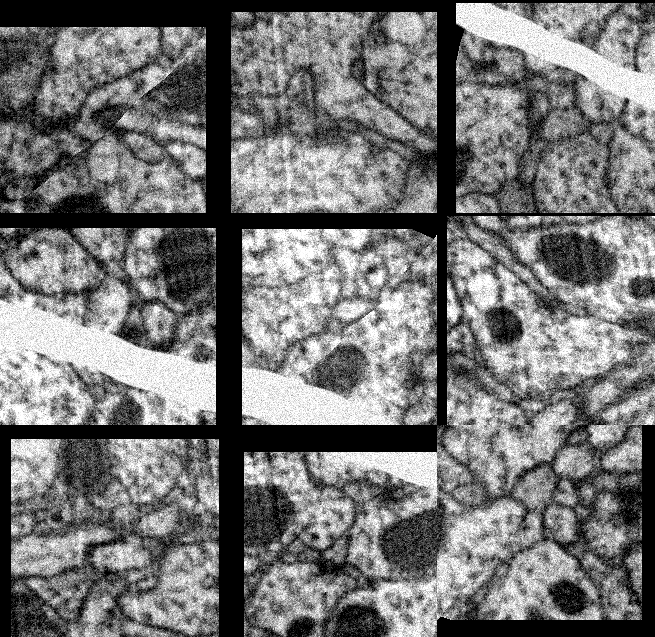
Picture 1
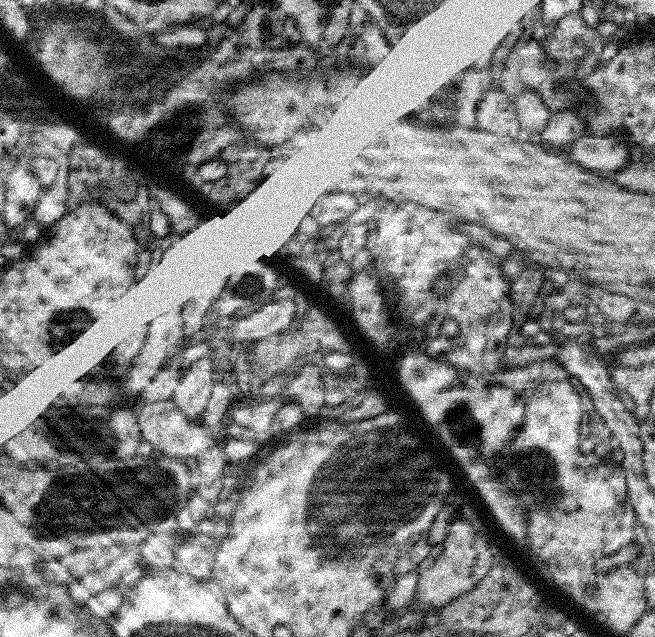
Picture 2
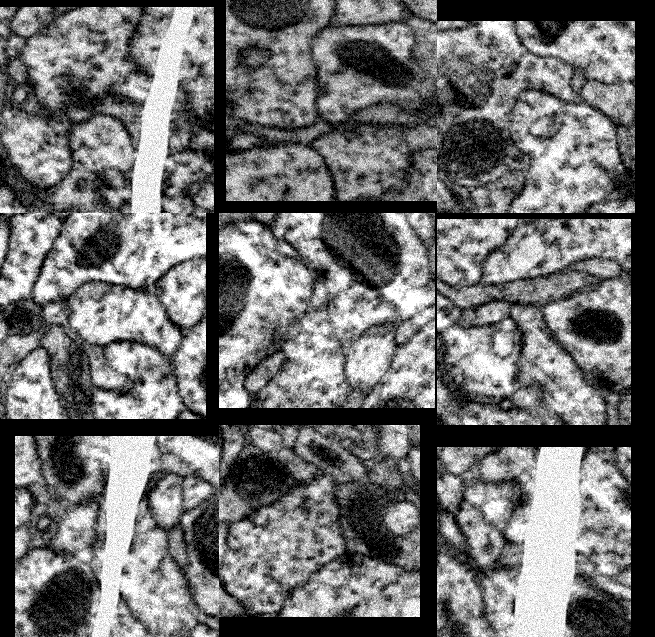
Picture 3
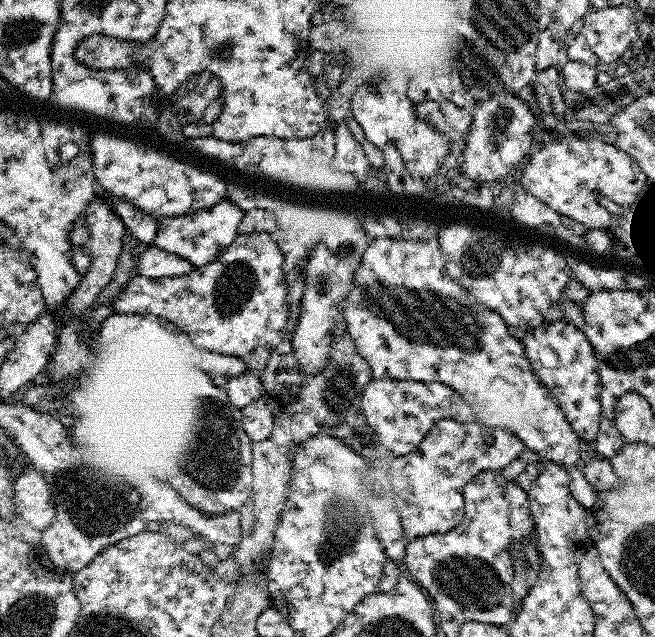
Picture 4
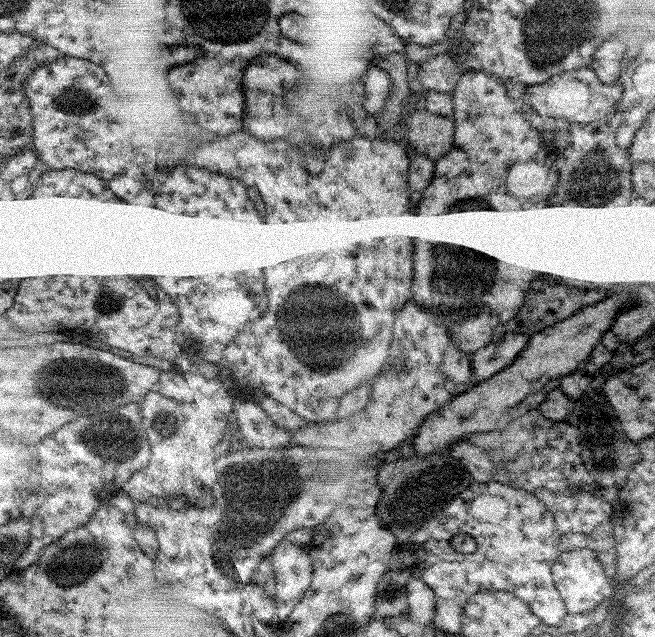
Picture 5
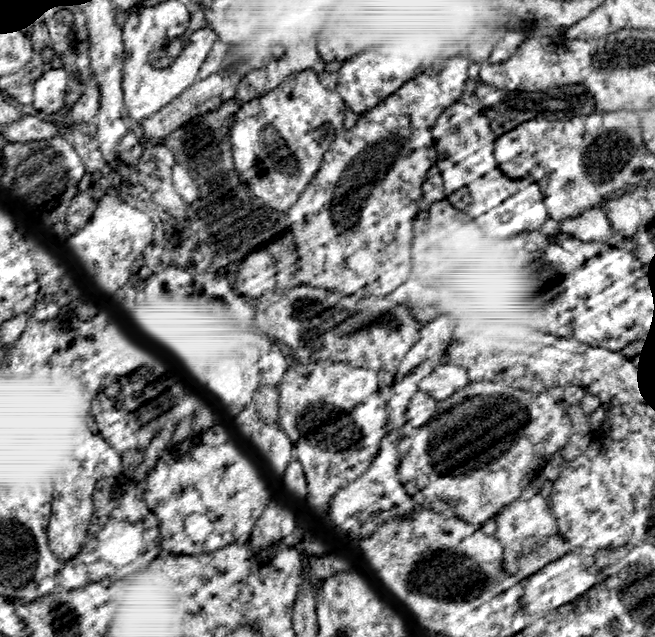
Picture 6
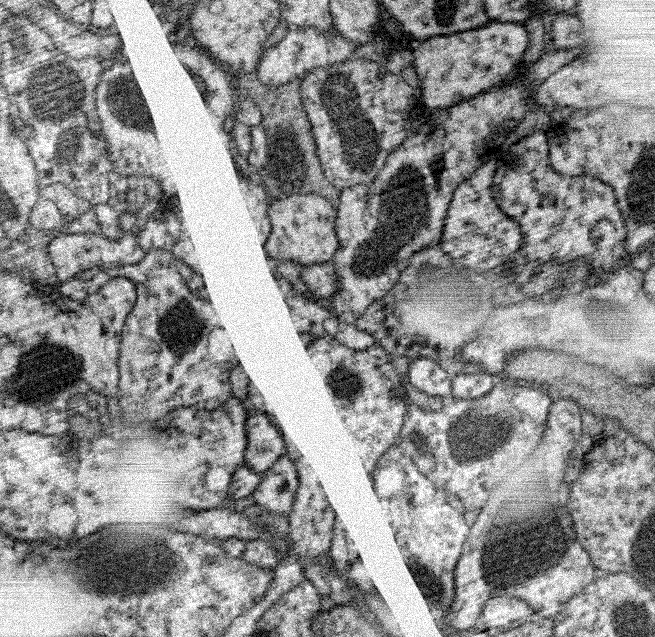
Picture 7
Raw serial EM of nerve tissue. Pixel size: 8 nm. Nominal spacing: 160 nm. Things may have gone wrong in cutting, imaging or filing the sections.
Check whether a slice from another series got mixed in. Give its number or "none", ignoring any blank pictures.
2

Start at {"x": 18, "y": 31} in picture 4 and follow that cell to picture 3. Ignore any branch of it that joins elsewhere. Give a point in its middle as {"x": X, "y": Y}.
{"x": 357, "y": 64}

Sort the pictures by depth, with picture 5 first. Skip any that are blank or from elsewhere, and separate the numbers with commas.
5, 1, 3, 6, 4, 7

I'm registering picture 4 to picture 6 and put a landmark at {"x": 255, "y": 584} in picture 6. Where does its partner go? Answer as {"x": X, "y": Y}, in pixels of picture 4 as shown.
{"x": 38, "y": 177}

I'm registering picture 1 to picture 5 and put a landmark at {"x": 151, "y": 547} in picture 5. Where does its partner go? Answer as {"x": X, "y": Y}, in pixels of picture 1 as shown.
{"x": 363, "y": 532}

